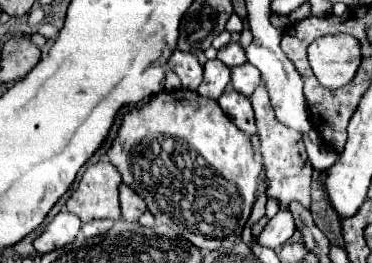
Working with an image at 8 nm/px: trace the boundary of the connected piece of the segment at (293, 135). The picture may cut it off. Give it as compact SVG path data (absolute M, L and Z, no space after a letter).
M257 87L251 95L255 121L257 121L257 133L261 137L261 153L263 153L263 169L265 169L265 193L271 199L277 199L281 203L281 209L289 209L291 201L299 201L305 209L311 209L311 175L313 167L309 163L303 139L299 131L283 127L271 109L269 97L265 87Z

